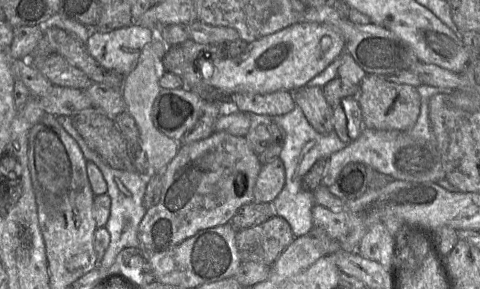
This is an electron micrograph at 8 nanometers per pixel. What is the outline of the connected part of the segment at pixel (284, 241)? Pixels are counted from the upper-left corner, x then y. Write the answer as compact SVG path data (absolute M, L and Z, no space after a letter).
M274 215L267 221L237 231L236 243L243 262L271 266L295 240L289 223Z

